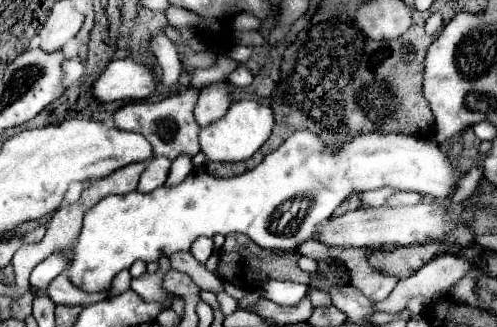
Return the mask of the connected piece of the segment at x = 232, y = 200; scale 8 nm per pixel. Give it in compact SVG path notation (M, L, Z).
M303 129L293 133L281 147L269 153L255 169L245 171L243 175L231 179L217 179L211 177L205 167L195 167L191 175L185 177L183 183L167 189L159 187L151 193L131 191L127 195L111 195L101 199L95 207L85 213L83 229L75 247L73 267L65 273L69 279L81 287L83 291L97 293L111 287L113 277L129 269L137 259L149 263L157 261L161 253L167 257L175 251L189 251L191 243L205 235L213 237L215 233L233 235L243 233L251 241L255 241L263 249L295 249L299 243L309 241L311 235L317 231L321 221L327 221L331 213L341 205L349 193L353 191L369 191L379 187L395 187L399 191L415 191L421 195L429 195L435 201L447 201L453 197L457 183L461 181L463 173L449 161L449 157L439 149L435 139L415 139L403 133L367 133L357 135L351 143L347 143L341 151L331 153L325 143L311 131Z

